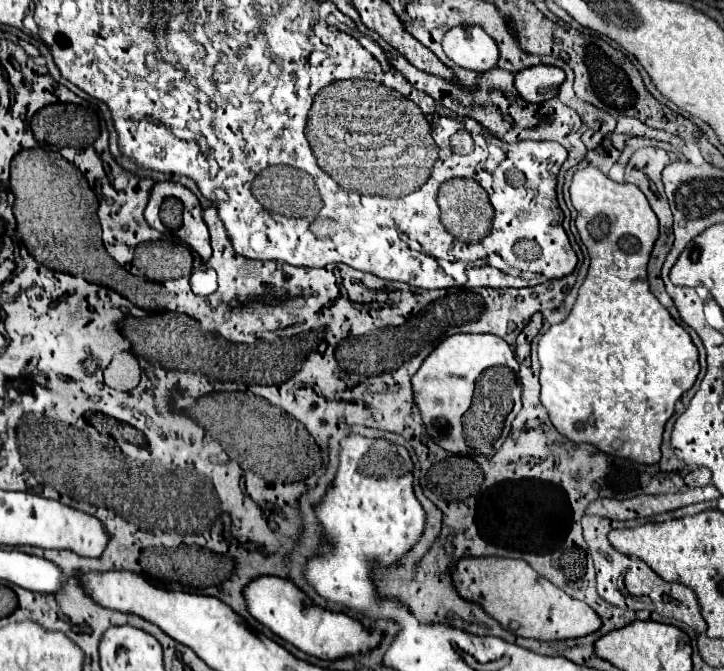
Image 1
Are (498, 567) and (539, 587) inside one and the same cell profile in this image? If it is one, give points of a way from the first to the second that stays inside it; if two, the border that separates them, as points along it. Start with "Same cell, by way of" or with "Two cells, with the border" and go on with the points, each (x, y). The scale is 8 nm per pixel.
Same cell, by way of (525, 595)

